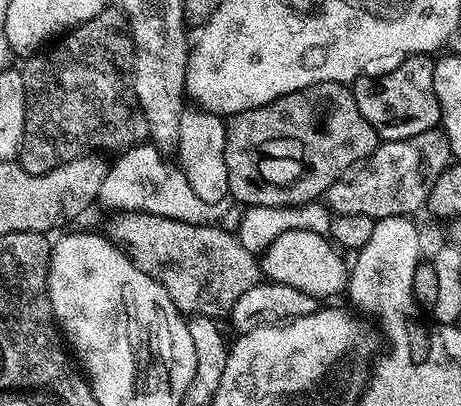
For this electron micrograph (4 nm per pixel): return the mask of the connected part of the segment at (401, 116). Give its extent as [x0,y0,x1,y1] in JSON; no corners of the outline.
[351,55,440,141]

